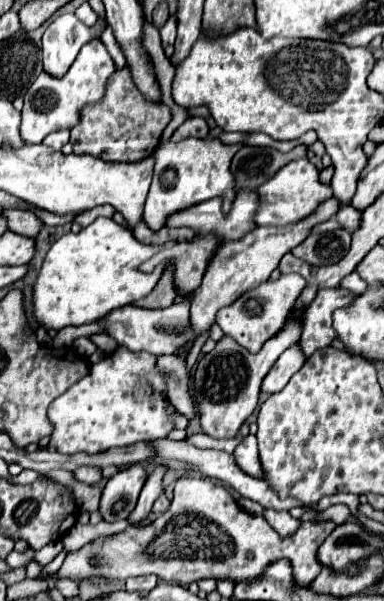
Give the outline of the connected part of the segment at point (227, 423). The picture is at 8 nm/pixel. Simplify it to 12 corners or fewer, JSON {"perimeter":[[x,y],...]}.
{"perimeter":[[292,318],[258,354],[224,336],[198,360],[194,398],[208,436],[232,438],[260,384],[298,340]]}

